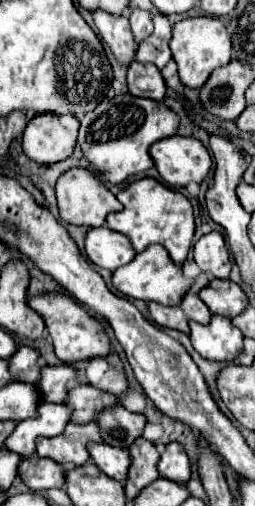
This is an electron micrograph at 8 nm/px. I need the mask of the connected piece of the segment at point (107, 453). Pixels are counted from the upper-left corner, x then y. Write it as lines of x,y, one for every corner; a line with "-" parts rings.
89,443
87,451
91,455
91,461
111,479
125,481
127,469
129,469
129,453
127,449
117,449
107,443

